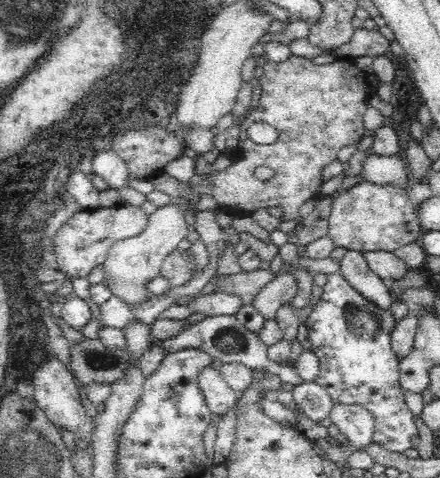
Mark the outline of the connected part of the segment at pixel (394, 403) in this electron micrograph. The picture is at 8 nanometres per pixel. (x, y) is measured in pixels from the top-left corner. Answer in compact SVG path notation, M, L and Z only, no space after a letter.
M340 273L327 275L322 295L305 324L320 368L315 383L326 389L334 404L362 405L374 415L374 443L388 452L417 449L419 429L404 399L399 381L400 361L392 352L394 322L389 309L380 309L362 297Z

